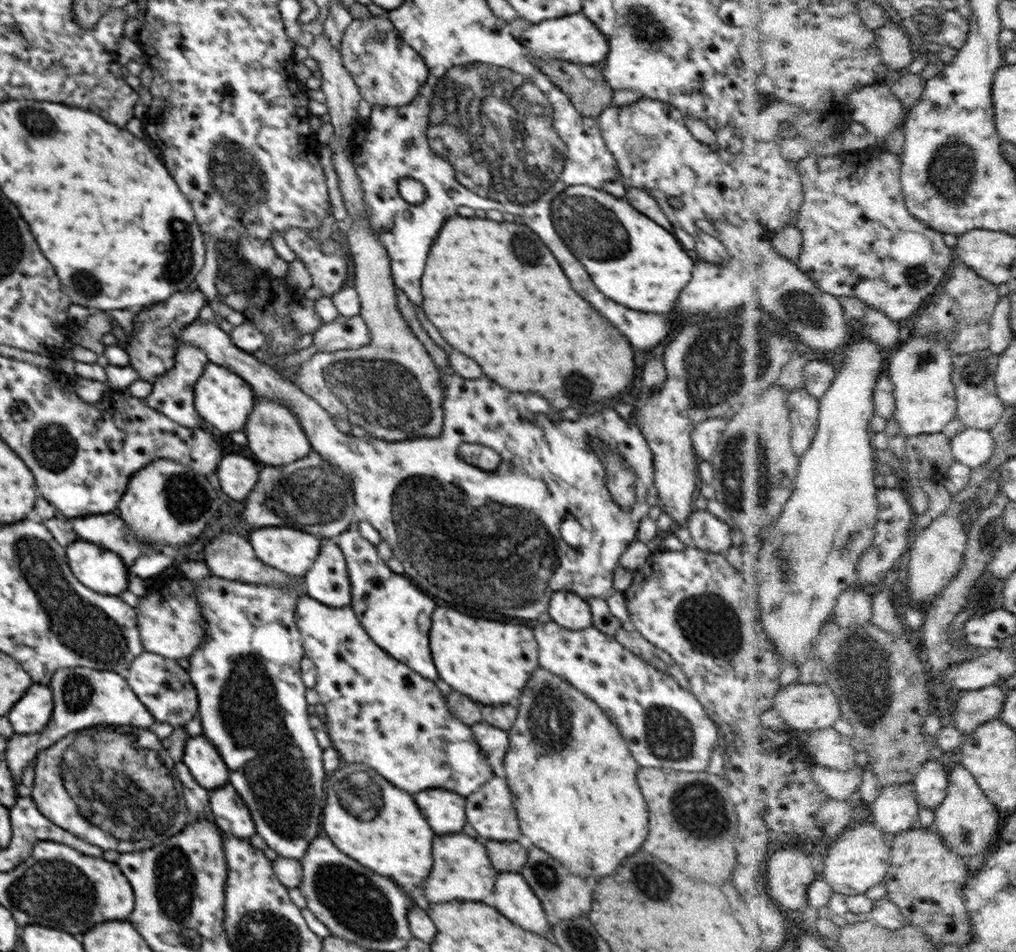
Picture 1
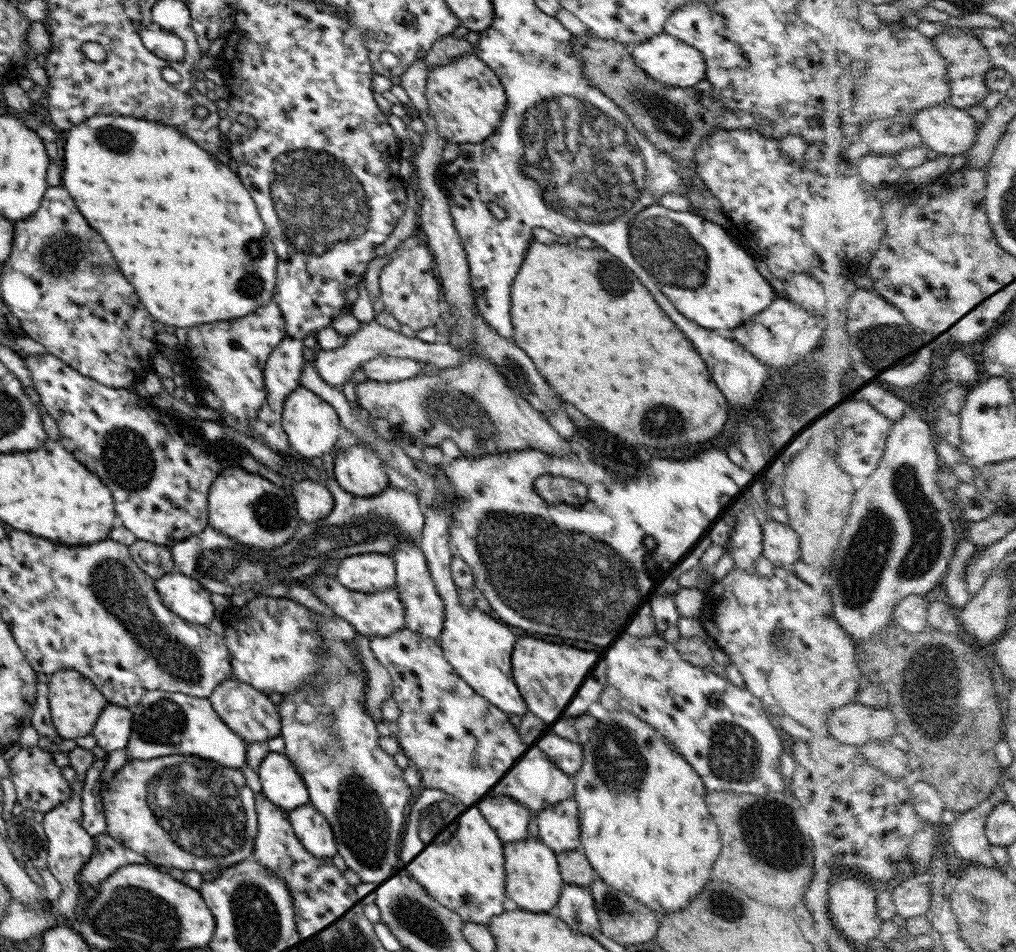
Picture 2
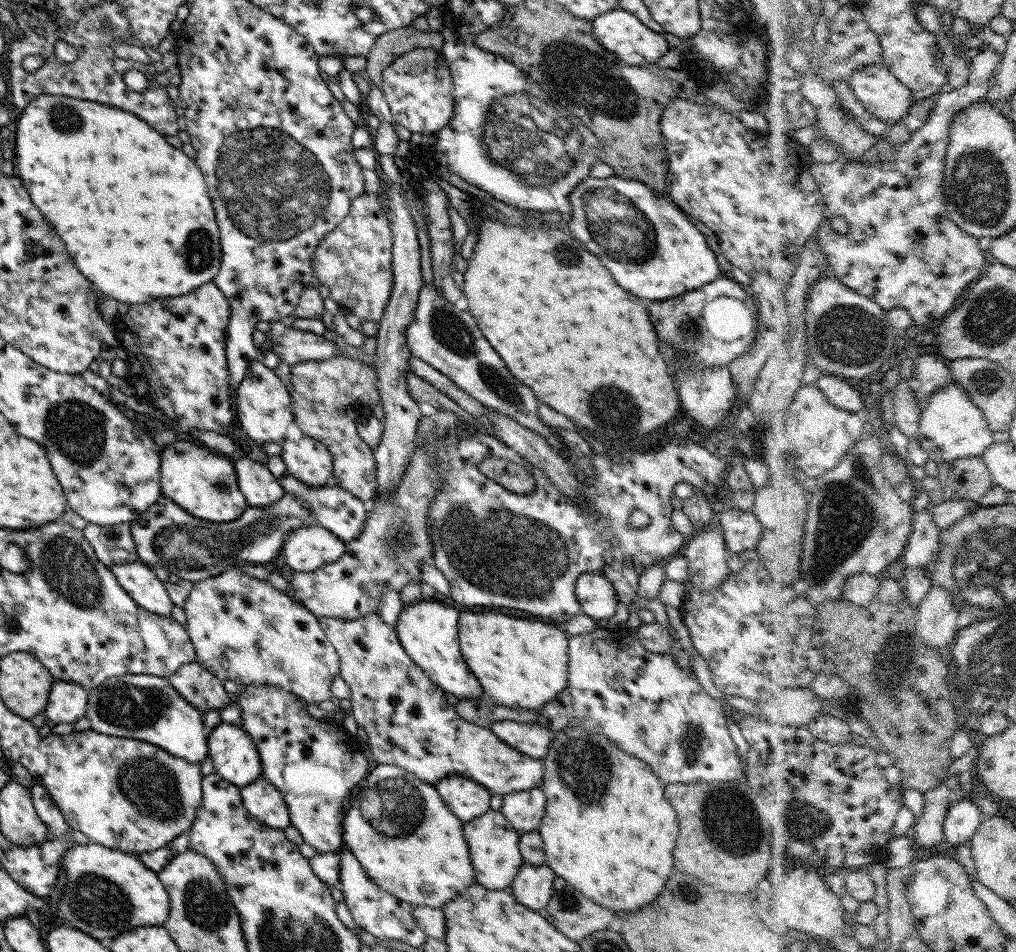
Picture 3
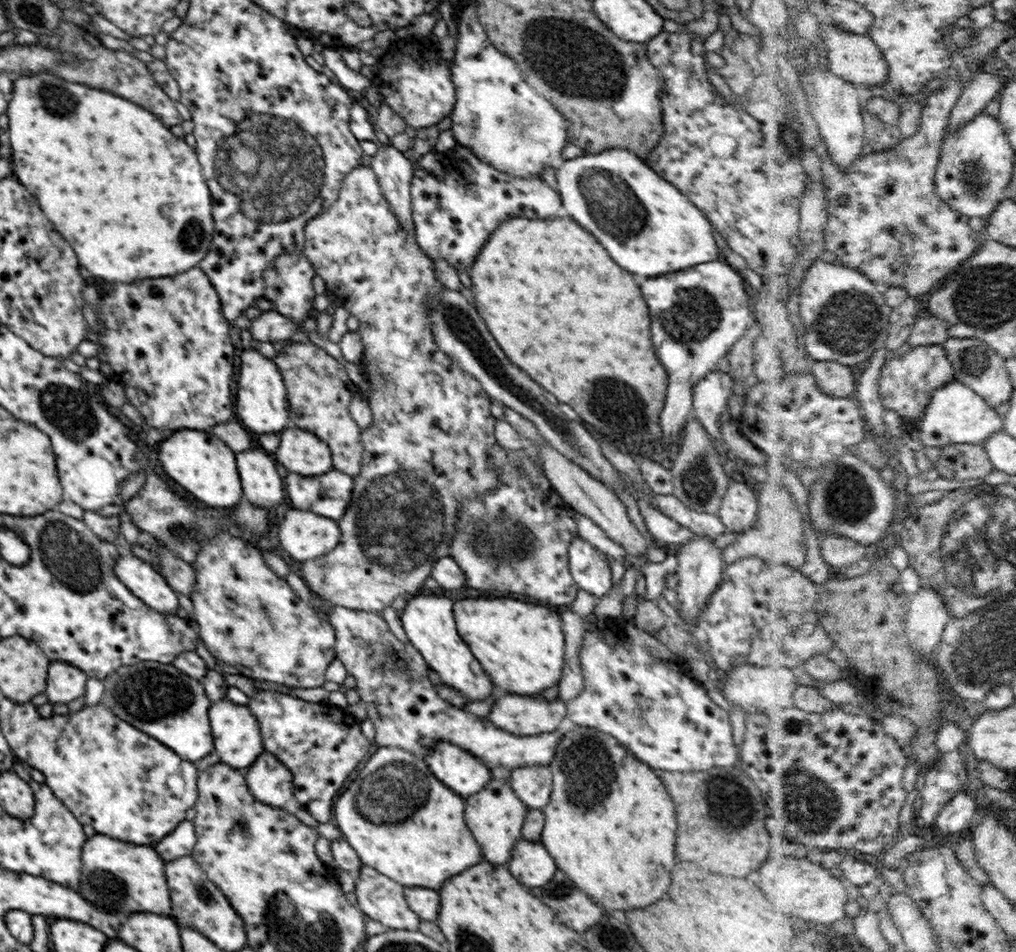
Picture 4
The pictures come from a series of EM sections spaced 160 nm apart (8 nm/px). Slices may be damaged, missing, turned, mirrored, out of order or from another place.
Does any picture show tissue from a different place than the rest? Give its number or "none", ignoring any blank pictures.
none

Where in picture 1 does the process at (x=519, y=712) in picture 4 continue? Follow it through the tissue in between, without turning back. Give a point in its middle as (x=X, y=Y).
(x=494, y=742)

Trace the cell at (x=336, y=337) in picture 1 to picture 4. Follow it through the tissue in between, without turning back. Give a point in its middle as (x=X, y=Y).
(x=271, y=327)

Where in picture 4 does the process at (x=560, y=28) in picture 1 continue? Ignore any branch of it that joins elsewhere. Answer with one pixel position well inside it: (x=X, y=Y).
(x=633, y=19)

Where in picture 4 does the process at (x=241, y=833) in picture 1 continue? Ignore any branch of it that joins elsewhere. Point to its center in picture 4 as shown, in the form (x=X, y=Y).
(x=272, y=783)

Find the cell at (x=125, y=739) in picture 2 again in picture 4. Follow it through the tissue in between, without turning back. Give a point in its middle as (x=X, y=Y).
(x=65, y=684)

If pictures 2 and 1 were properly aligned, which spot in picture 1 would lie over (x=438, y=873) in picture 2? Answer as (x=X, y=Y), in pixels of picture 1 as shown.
(x=370, y=858)

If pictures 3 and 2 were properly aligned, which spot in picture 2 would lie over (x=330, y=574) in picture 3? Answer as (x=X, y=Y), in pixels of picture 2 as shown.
(x=383, y=597)

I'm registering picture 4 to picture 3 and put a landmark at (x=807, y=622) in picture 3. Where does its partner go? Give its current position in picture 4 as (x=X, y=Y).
(x=804, y=602)

